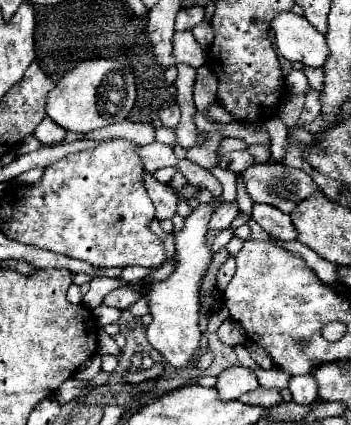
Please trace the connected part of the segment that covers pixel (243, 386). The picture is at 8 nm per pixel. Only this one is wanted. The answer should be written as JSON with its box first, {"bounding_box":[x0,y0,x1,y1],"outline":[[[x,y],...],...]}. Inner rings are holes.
{"bounding_box":[216,365,258,399],"outline":[[[236,365],[228,367],[218,375],[216,389],[220,393],[220,399],[238,399],[242,393],[254,391],[258,387],[258,377],[250,367]]]}

